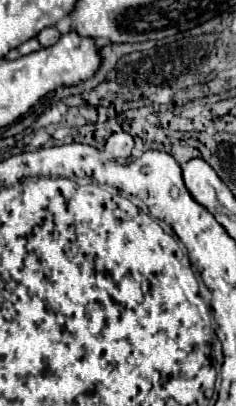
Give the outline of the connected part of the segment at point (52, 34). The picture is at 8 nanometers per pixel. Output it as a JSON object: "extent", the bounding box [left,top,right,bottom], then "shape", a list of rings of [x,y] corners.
{"extent":[36,26,60,48],"shape":[[[50,26],[50,28],[44,28],[36,38],[38,38],[38,42],[44,46],[44,48],[48,48],[48,46],[54,46],[58,40],[60,40],[60,32],[54,28],[54,26]]]}

